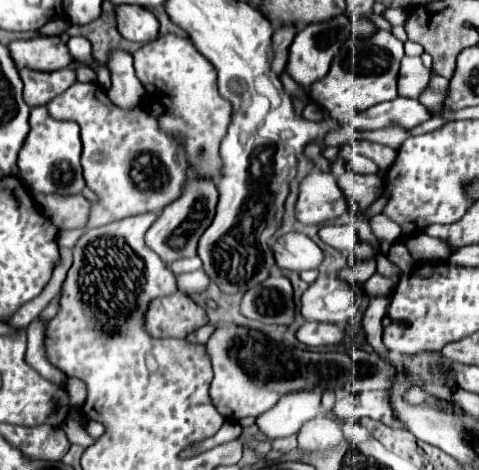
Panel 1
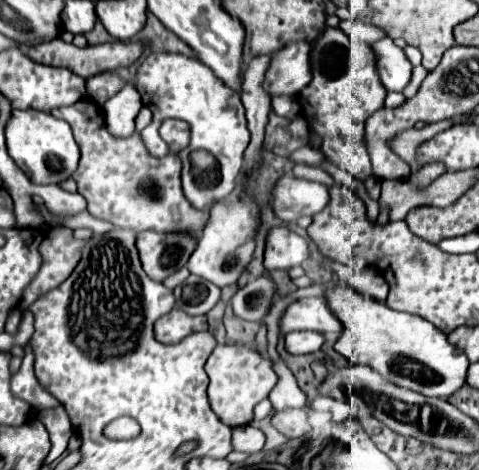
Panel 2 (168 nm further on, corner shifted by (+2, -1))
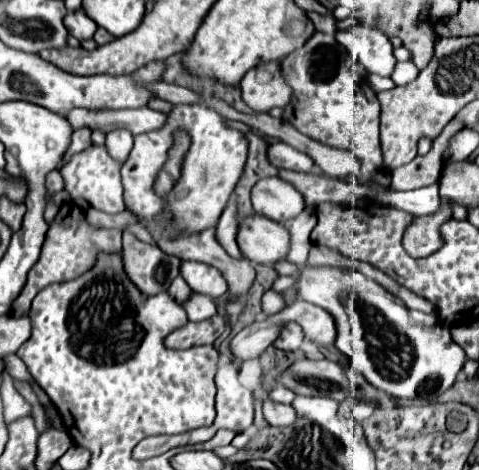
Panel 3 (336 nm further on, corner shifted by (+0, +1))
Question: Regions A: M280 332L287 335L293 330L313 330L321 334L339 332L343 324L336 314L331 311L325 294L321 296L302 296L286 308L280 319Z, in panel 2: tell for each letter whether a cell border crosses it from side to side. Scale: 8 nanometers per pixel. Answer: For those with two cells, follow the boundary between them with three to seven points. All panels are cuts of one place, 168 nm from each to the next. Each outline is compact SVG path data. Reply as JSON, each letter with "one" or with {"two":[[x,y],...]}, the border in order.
{"A":"one"}

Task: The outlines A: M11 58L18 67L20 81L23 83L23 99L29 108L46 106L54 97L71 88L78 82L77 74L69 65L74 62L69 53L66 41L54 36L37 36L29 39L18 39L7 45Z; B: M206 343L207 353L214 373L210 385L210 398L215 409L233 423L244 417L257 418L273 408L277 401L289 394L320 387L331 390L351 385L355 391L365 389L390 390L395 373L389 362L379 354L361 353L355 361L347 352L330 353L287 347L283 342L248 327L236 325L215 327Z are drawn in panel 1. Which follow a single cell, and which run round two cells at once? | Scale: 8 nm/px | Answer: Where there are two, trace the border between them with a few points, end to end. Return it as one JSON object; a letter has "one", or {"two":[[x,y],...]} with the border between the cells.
{"A":{"two":[[68,67],[49,71],[35,70],[28,67],[18,69]]},"B":"one"}

